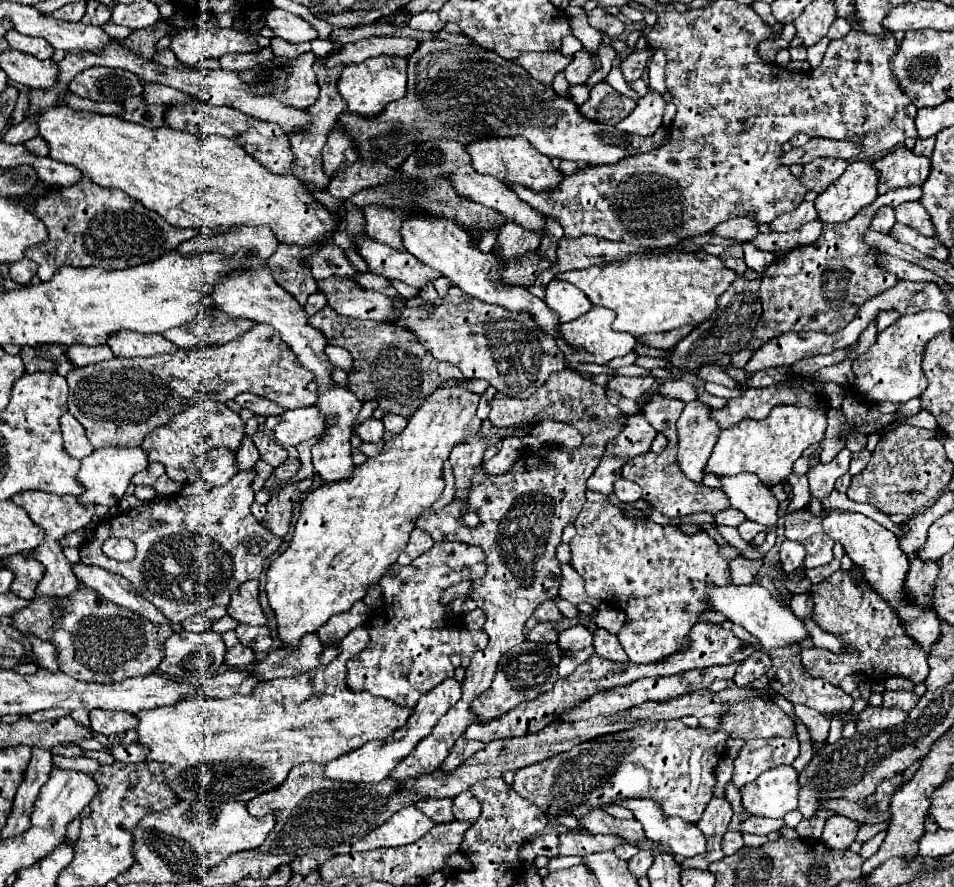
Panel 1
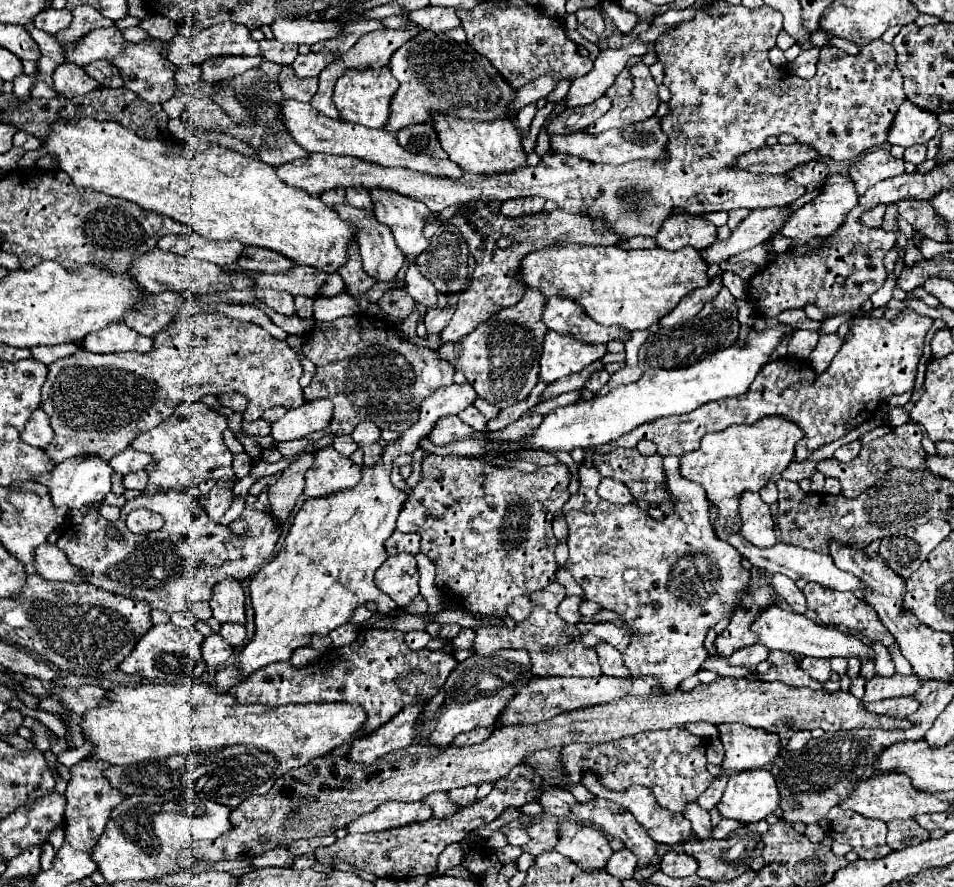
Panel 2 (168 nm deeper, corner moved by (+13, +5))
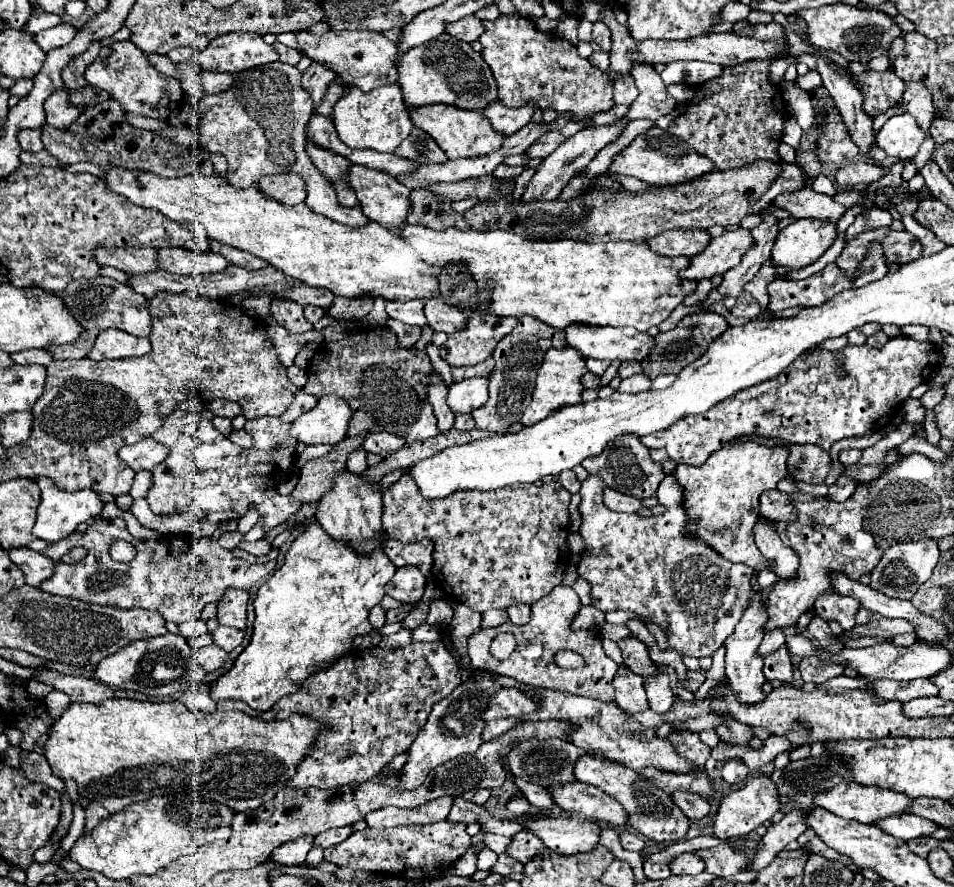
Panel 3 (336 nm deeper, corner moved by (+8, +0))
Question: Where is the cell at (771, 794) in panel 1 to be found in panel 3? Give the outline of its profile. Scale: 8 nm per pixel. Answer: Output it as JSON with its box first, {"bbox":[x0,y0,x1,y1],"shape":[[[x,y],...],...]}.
{"bbox":[712,777,780,839],"shape":[[[754,777],[742,789],[726,795],[720,801],[720,807],[718,807],[718,813],[714,819],[714,827],[712,827],[712,837],[730,839],[730,837],[746,835],[746,833],[754,831],[758,825],[762,825],[764,821],[768,821],[778,809],[780,809],[778,791],[776,791],[772,779],[770,777]]]}

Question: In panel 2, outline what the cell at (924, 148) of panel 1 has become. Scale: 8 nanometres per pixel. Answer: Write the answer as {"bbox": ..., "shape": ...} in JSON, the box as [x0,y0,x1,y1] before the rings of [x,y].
{"bbox":[905,144,927,164],"shape":[[[925,144],[909,146],[905,150],[905,160],[907,162],[913,162],[913,164],[921,164],[921,162],[925,162],[925,152],[927,152],[927,146]]]}

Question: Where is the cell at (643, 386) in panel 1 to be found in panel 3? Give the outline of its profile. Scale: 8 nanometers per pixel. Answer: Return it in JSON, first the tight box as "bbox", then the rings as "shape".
{"bbox":[618,373,652,393],"shape":[[[638,373],[628,379],[622,379],[618,391],[620,393],[642,393],[642,391],[650,391],[650,387],[652,387],[652,381],[644,373]]]}

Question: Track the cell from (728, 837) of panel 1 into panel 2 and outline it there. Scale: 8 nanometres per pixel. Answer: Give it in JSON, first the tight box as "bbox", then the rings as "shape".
{"bbox":[683,802,713,840],"shape":[[[693,802],[693,804],[689,804],[689,806],[685,808],[683,816],[689,818],[689,822],[691,822],[691,826],[693,826],[693,834],[695,834],[697,838],[701,838],[701,840],[711,838],[713,826],[711,826],[711,818],[709,818],[709,812],[707,812],[707,810],[699,808],[699,806]]]}

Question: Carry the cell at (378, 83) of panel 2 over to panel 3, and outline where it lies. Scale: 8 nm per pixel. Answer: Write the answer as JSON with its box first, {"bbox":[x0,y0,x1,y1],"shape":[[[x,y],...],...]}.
{"bbox":[332,83,414,153],"shape":[[[396,83],[378,87],[370,93],[364,93],[358,87],[352,87],[334,105],[332,121],[342,143],[346,143],[352,149],[374,149],[380,153],[394,153],[396,147],[410,135],[414,127],[402,99],[402,89]]]}

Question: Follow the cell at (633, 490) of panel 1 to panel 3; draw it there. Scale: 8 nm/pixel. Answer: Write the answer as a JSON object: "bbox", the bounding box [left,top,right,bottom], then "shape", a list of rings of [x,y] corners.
{"bbox":[604,489,642,513],"shape":[[[604,489],[604,505],[608,509],[614,509],[614,511],[620,511],[620,513],[636,513],[642,505],[640,505],[640,499],[636,497],[628,497],[624,493],[618,493],[614,489]]]}

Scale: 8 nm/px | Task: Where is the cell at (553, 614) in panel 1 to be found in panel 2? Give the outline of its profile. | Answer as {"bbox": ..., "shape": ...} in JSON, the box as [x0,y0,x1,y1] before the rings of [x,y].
{"bbox":[507,596,533,622],"shape":[[[521,596],[521,598],[515,598],[511,602],[511,606],[507,608],[507,614],[515,620],[515,622],[523,622],[525,618],[529,618],[533,606],[531,606],[531,598],[529,596]]]}

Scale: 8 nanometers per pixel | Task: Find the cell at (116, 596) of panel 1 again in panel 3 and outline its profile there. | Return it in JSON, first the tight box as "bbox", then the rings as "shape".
{"bbox":[8,547,54,585],"shape":[[[18,547],[18,549],[10,549],[8,557],[22,569],[26,585],[40,585],[42,581],[46,581],[52,571],[54,571],[54,563],[52,559],[28,549],[28,547]]]}

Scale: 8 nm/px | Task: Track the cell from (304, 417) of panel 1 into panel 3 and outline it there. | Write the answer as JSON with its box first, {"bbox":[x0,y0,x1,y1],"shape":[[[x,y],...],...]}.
{"bbox":[290,395,352,445],"shape":[[[324,395],[312,411],[294,421],[290,435],[304,445],[336,445],[346,437],[350,419],[352,409],[342,397]]]}

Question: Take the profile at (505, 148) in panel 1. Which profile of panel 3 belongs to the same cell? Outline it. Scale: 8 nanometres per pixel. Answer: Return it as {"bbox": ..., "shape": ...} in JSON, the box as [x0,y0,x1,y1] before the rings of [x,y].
{"bbox":[410,105,504,159],"shape":[[[424,105],[410,109],[412,123],[426,131],[438,147],[448,155],[448,159],[462,159],[462,157],[480,157],[486,153],[496,151],[502,145],[504,135],[496,133],[490,121],[480,111],[466,111],[454,105]]]}

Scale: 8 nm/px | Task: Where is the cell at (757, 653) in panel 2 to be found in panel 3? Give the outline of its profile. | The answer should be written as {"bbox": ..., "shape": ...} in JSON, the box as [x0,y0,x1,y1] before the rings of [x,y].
{"bbox":[758,631,786,655],"shape":[[[768,631],[766,633],[766,639],[762,641],[762,645],[760,645],[760,649],[758,649],[758,653],[760,655],[770,655],[772,651],[776,651],[778,647],[782,647],[786,643],[786,635],[784,635],[784,631]]]}

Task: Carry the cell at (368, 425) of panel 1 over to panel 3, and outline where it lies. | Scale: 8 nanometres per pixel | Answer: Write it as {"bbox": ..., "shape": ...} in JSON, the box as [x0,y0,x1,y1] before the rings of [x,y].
{"bbox":[364,433,404,457],"shape":[[[372,433],[364,441],[364,451],[376,453],[380,457],[388,457],[388,455],[396,453],[402,445],[404,445],[404,439],[398,437],[398,435],[392,435],[392,433]]]}

